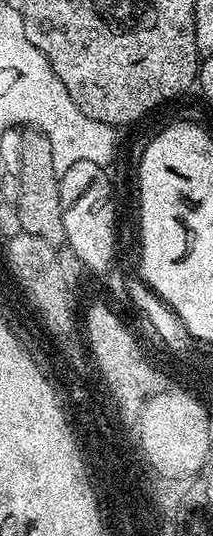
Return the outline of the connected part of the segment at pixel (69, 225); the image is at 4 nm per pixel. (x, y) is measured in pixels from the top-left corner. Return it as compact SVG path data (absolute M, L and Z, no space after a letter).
M78 160L78 164L70 164L70 168L66 168L66 172L60 175L60 199L62 200L62 224L64 225L64 242L67 249L73 250L77 254L78 260L81 261L83 269L90 272L100 274L112 262L112 257L116 254L116 198L112 195L112 182L108 179L109 171L105 167L94 164L90 160Z

